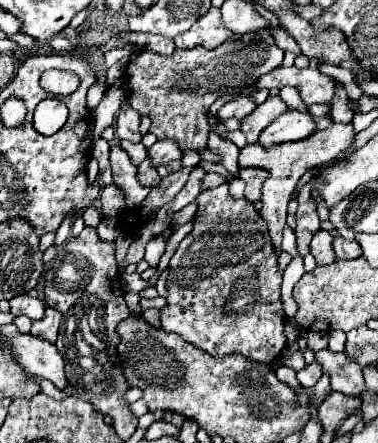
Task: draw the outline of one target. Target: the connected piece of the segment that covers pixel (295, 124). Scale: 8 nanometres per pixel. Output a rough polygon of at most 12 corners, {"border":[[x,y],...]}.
{"border":[[287,109],[261,145],[301,141],[317,131],[311,113]]}

